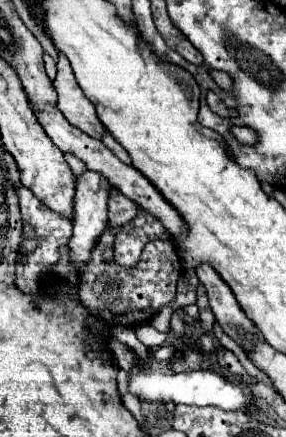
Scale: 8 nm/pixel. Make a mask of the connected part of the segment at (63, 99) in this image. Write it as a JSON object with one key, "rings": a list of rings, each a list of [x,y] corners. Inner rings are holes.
{"rings":[[[59,53],[59,59],[57,59],[57,77],[55,77],[53,85],[59,93],[57,107],[65,115],[65,119],[73,127],[87,133],[89,137],[101,139],[103,137],[103,123],[99,121],[97,111],[91,105],[91,101],[81,91],[77,79],[73,75],[71,63],[67,61],[67,57],[63,53]]]}

